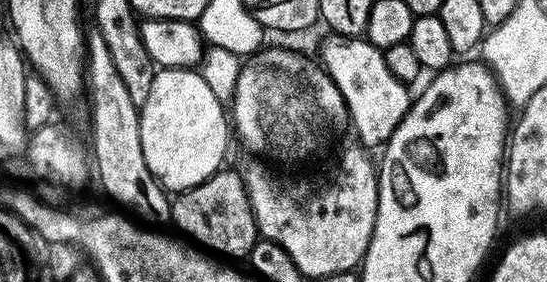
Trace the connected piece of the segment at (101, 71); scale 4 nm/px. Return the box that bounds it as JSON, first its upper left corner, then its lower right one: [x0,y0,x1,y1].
[86,30,172,225]

